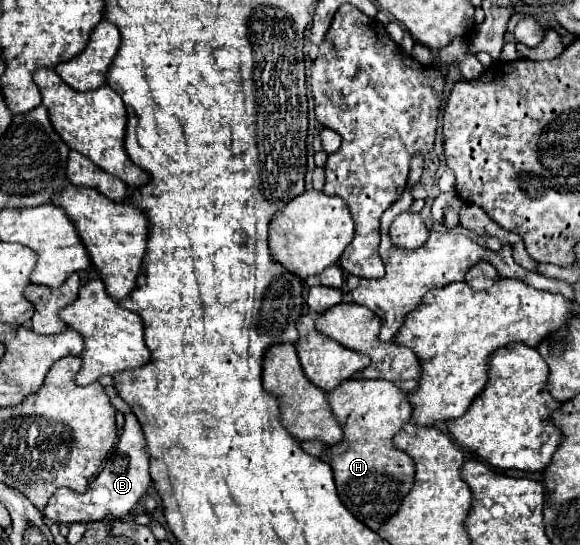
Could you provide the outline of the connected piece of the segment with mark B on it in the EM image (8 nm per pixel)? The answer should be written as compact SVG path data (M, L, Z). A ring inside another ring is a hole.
M130 412L130 414L124 414L124 428L122 428L120 440L116 444L116 450L106 460L100 476L88 486L88 492L72 494L72 490L60 488L54 492L54 496L50 498L50 502L42 510L42 514L56 524L92 522L92 520L102 520L102 518L122 518L122 516L128 516L130 510L136 506L136 502L146 494L146 488L150 486L150 482L152 480L148 474L148 454L144 448L144 434L142 434L138 418Z

